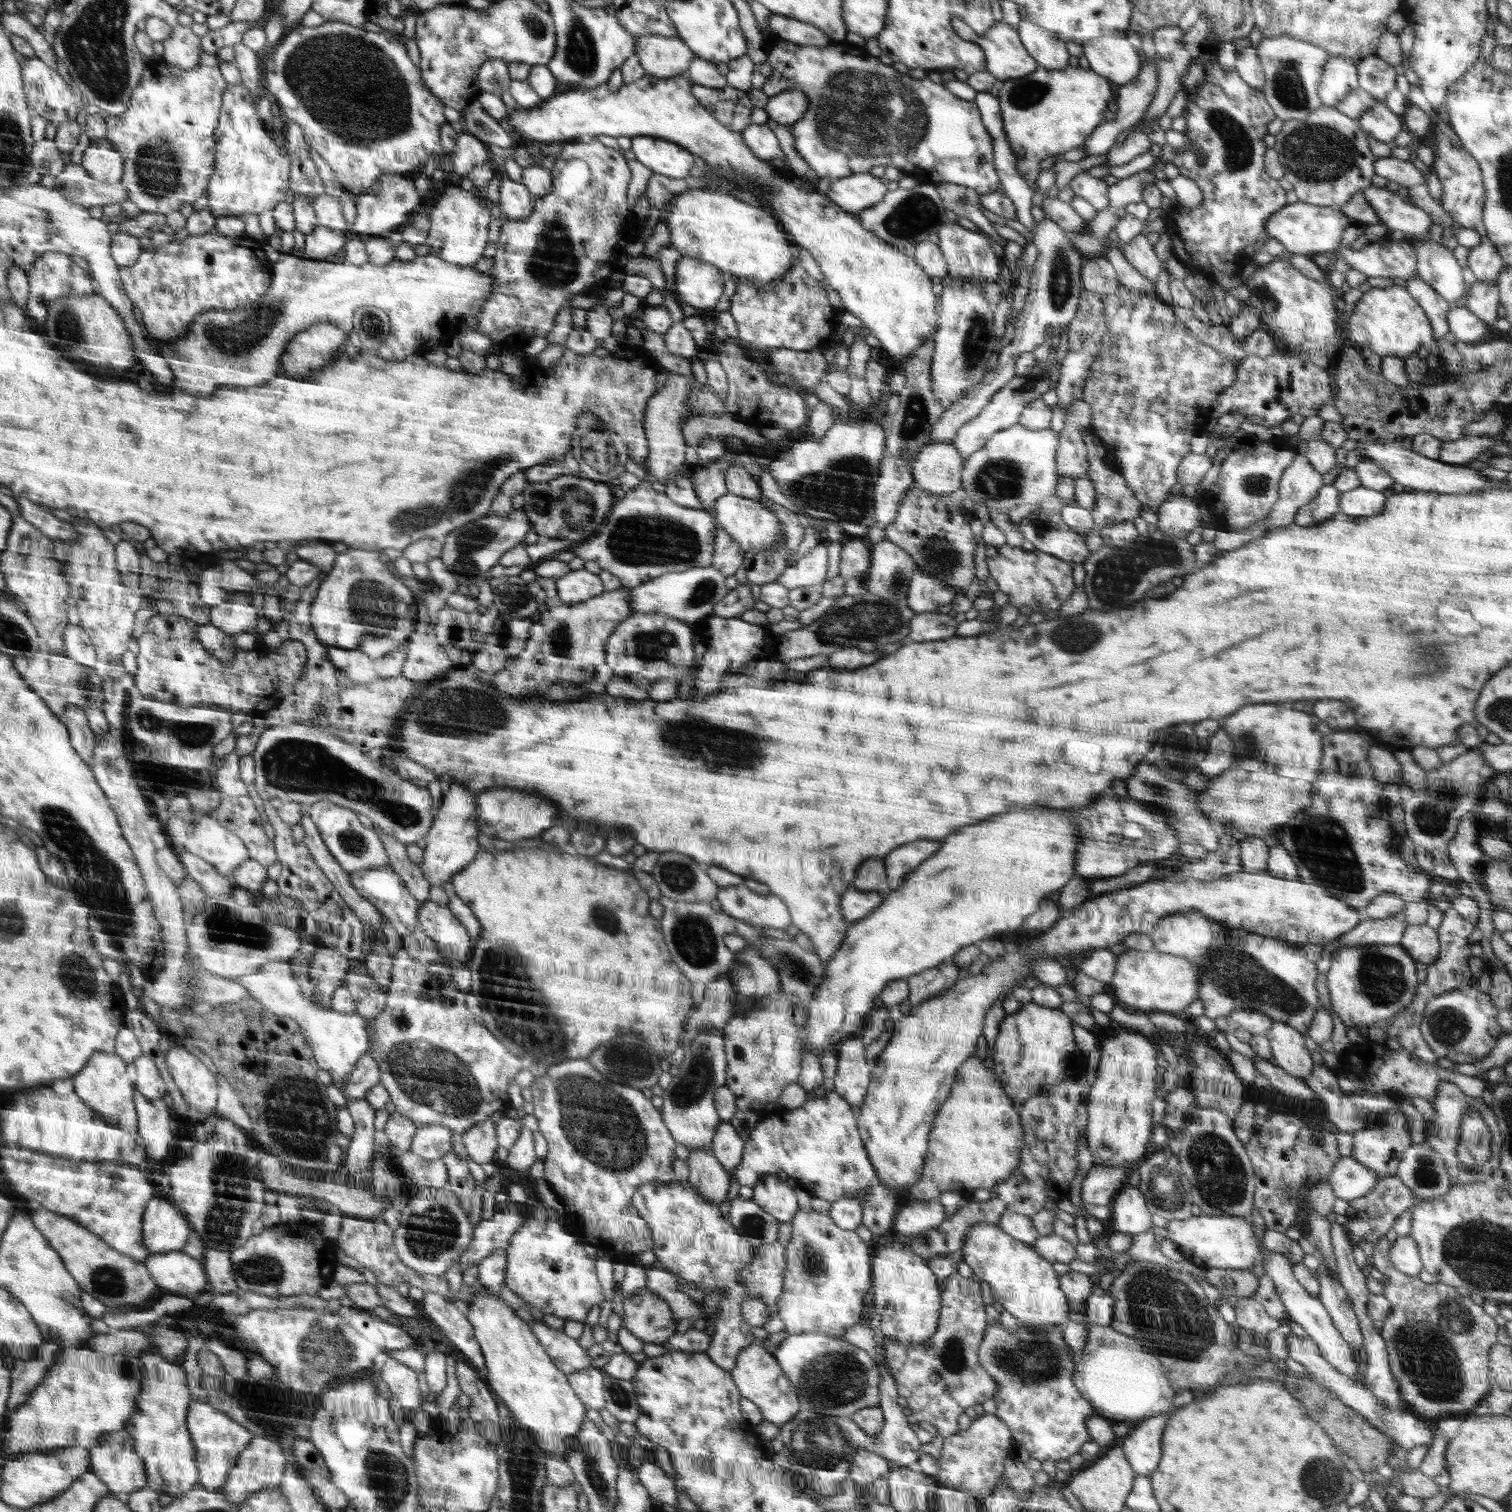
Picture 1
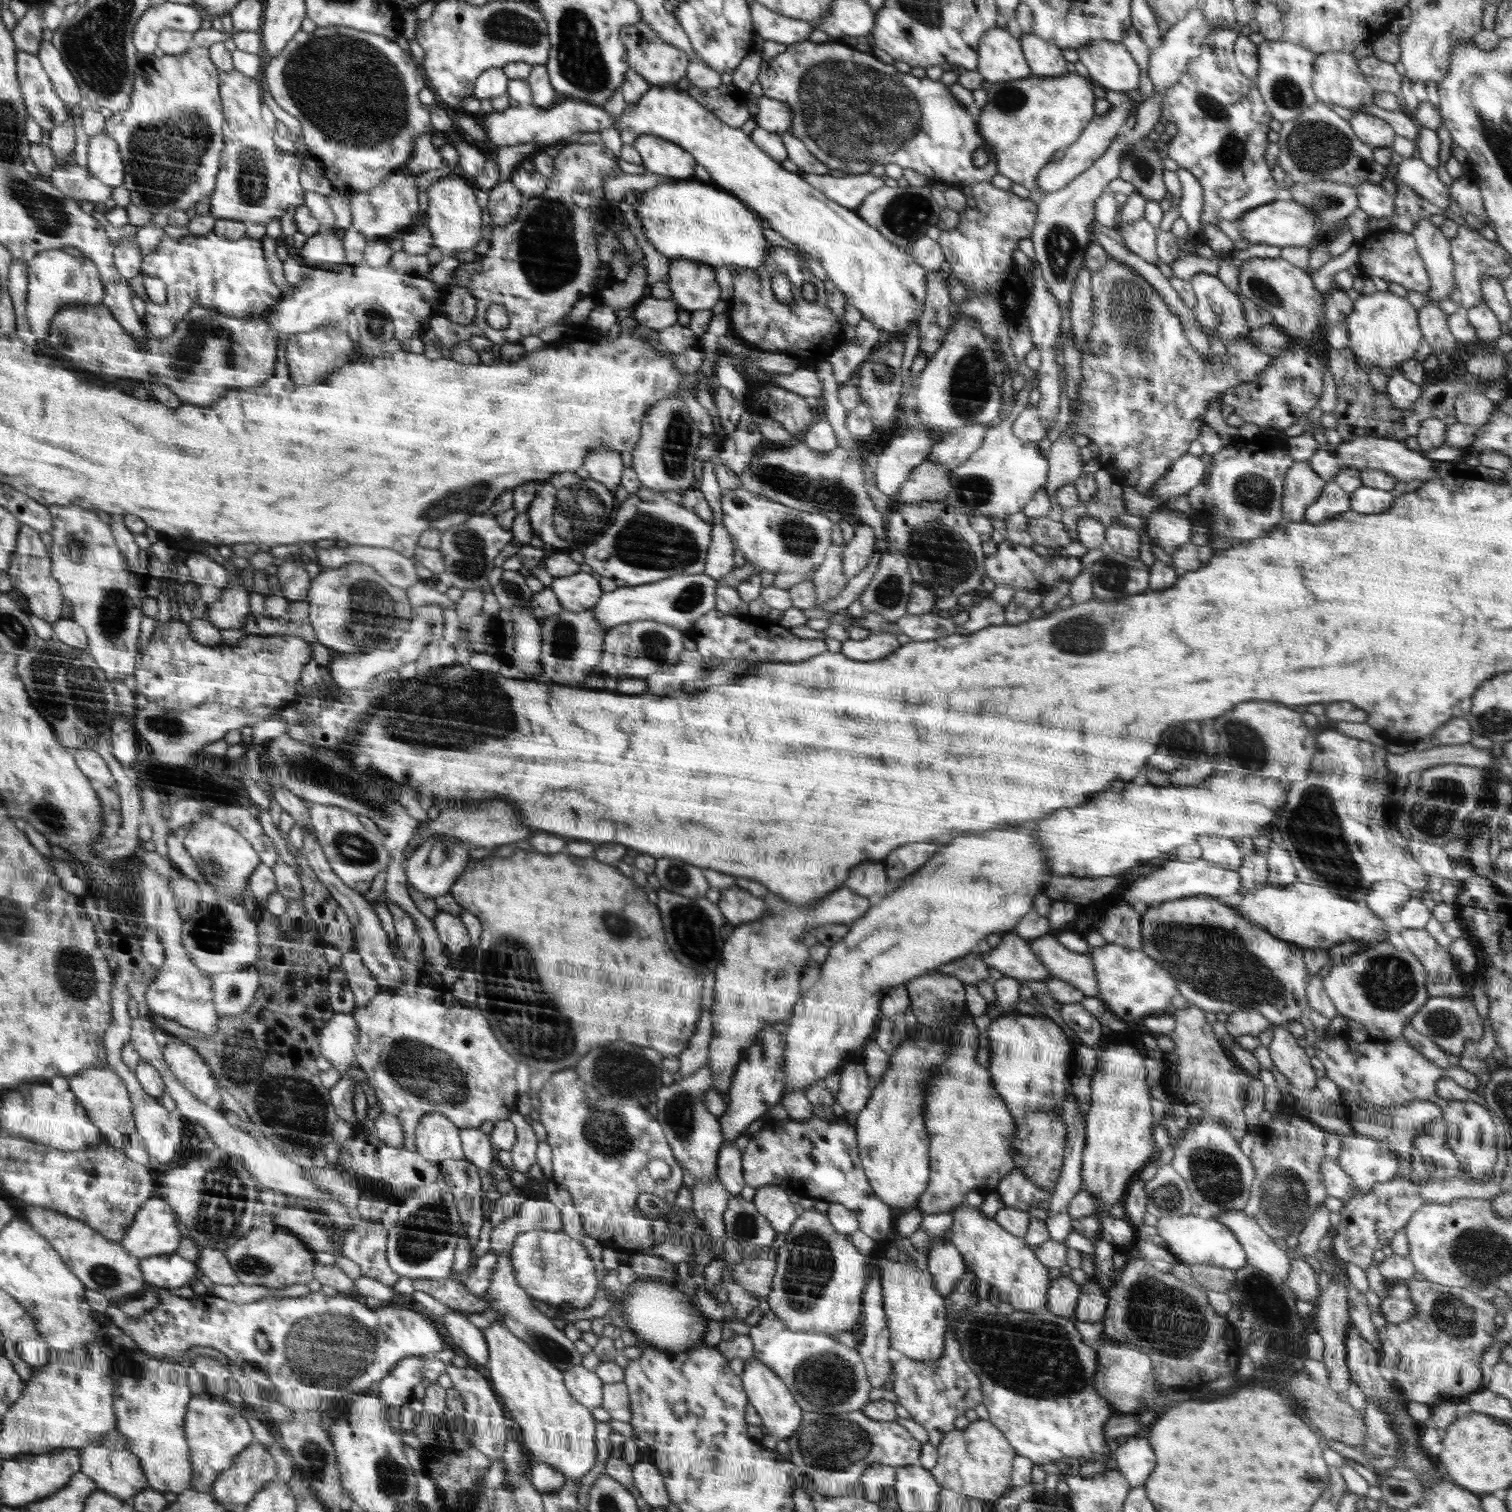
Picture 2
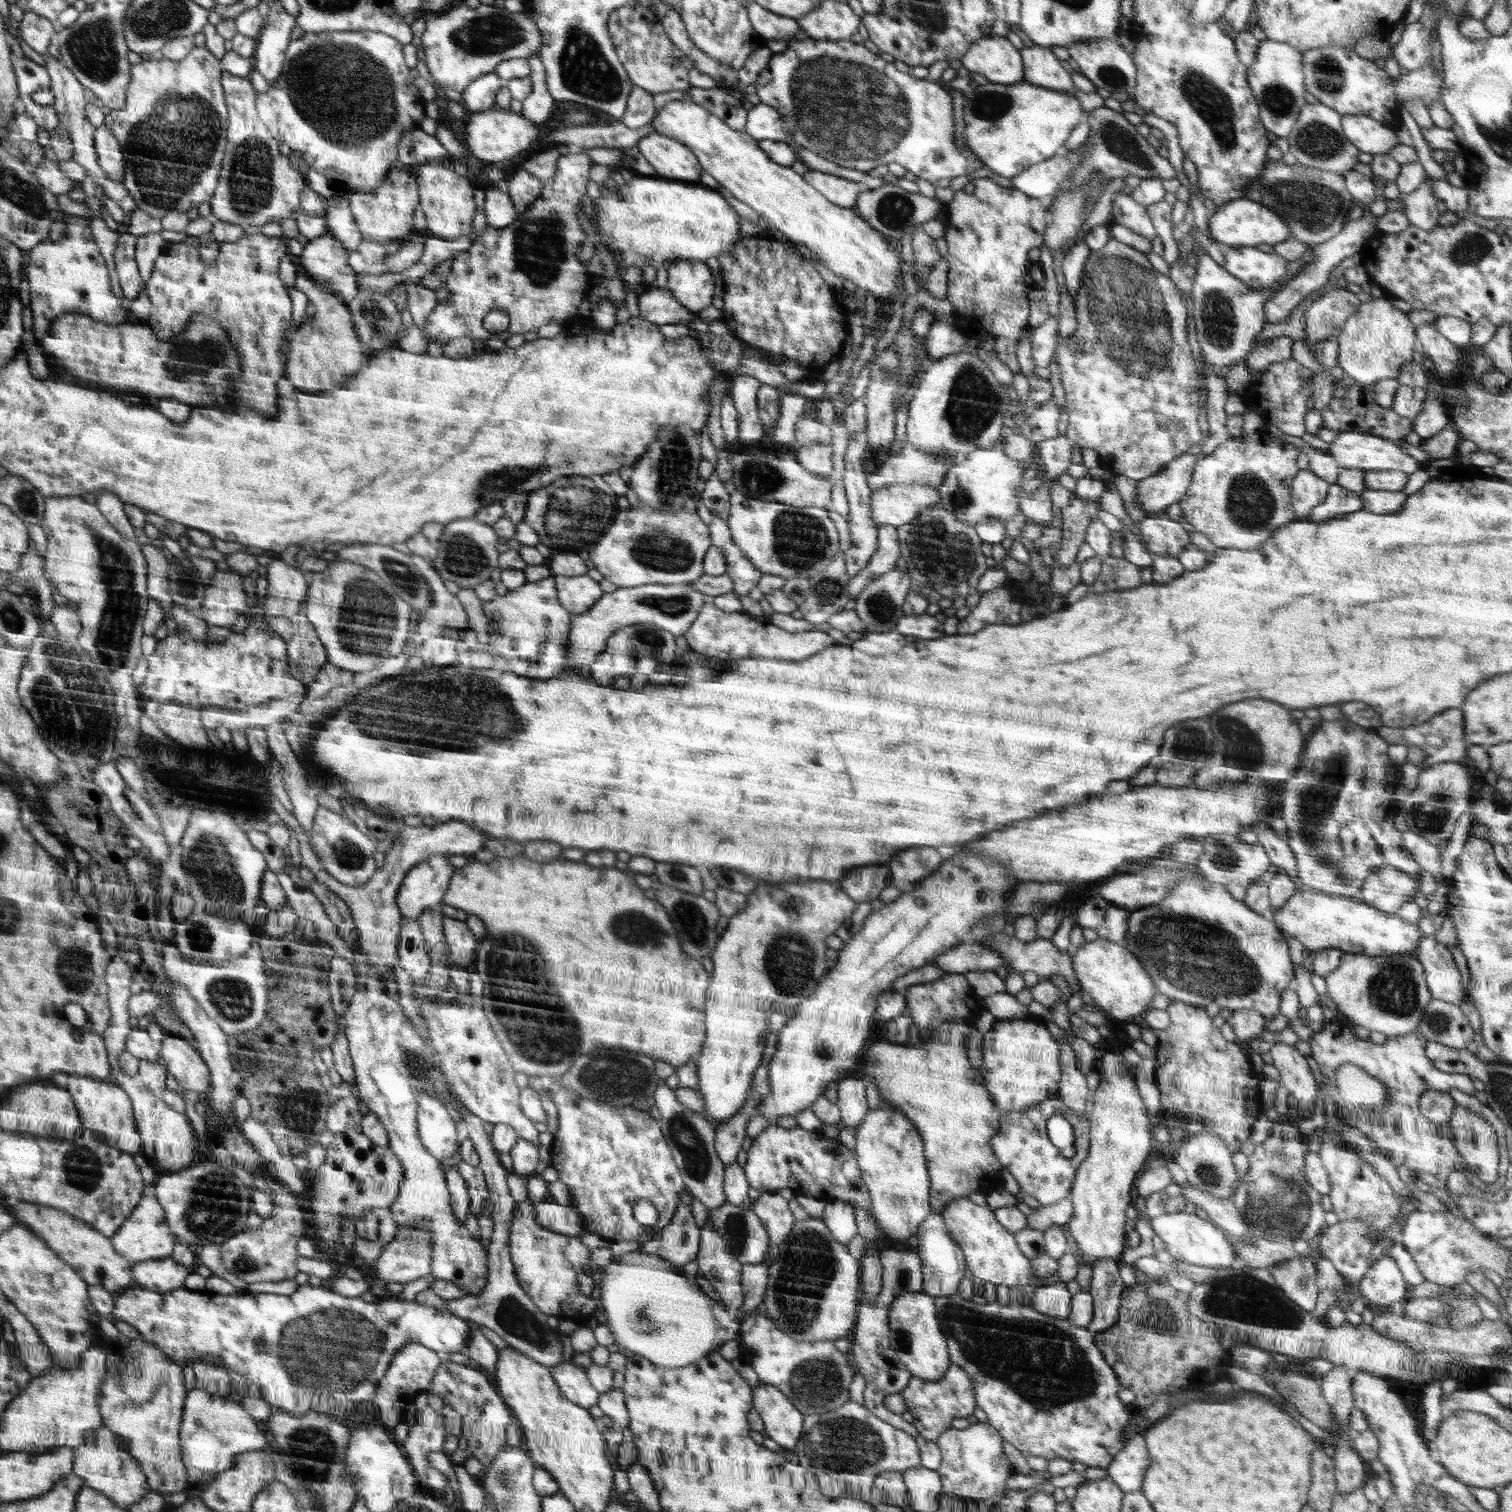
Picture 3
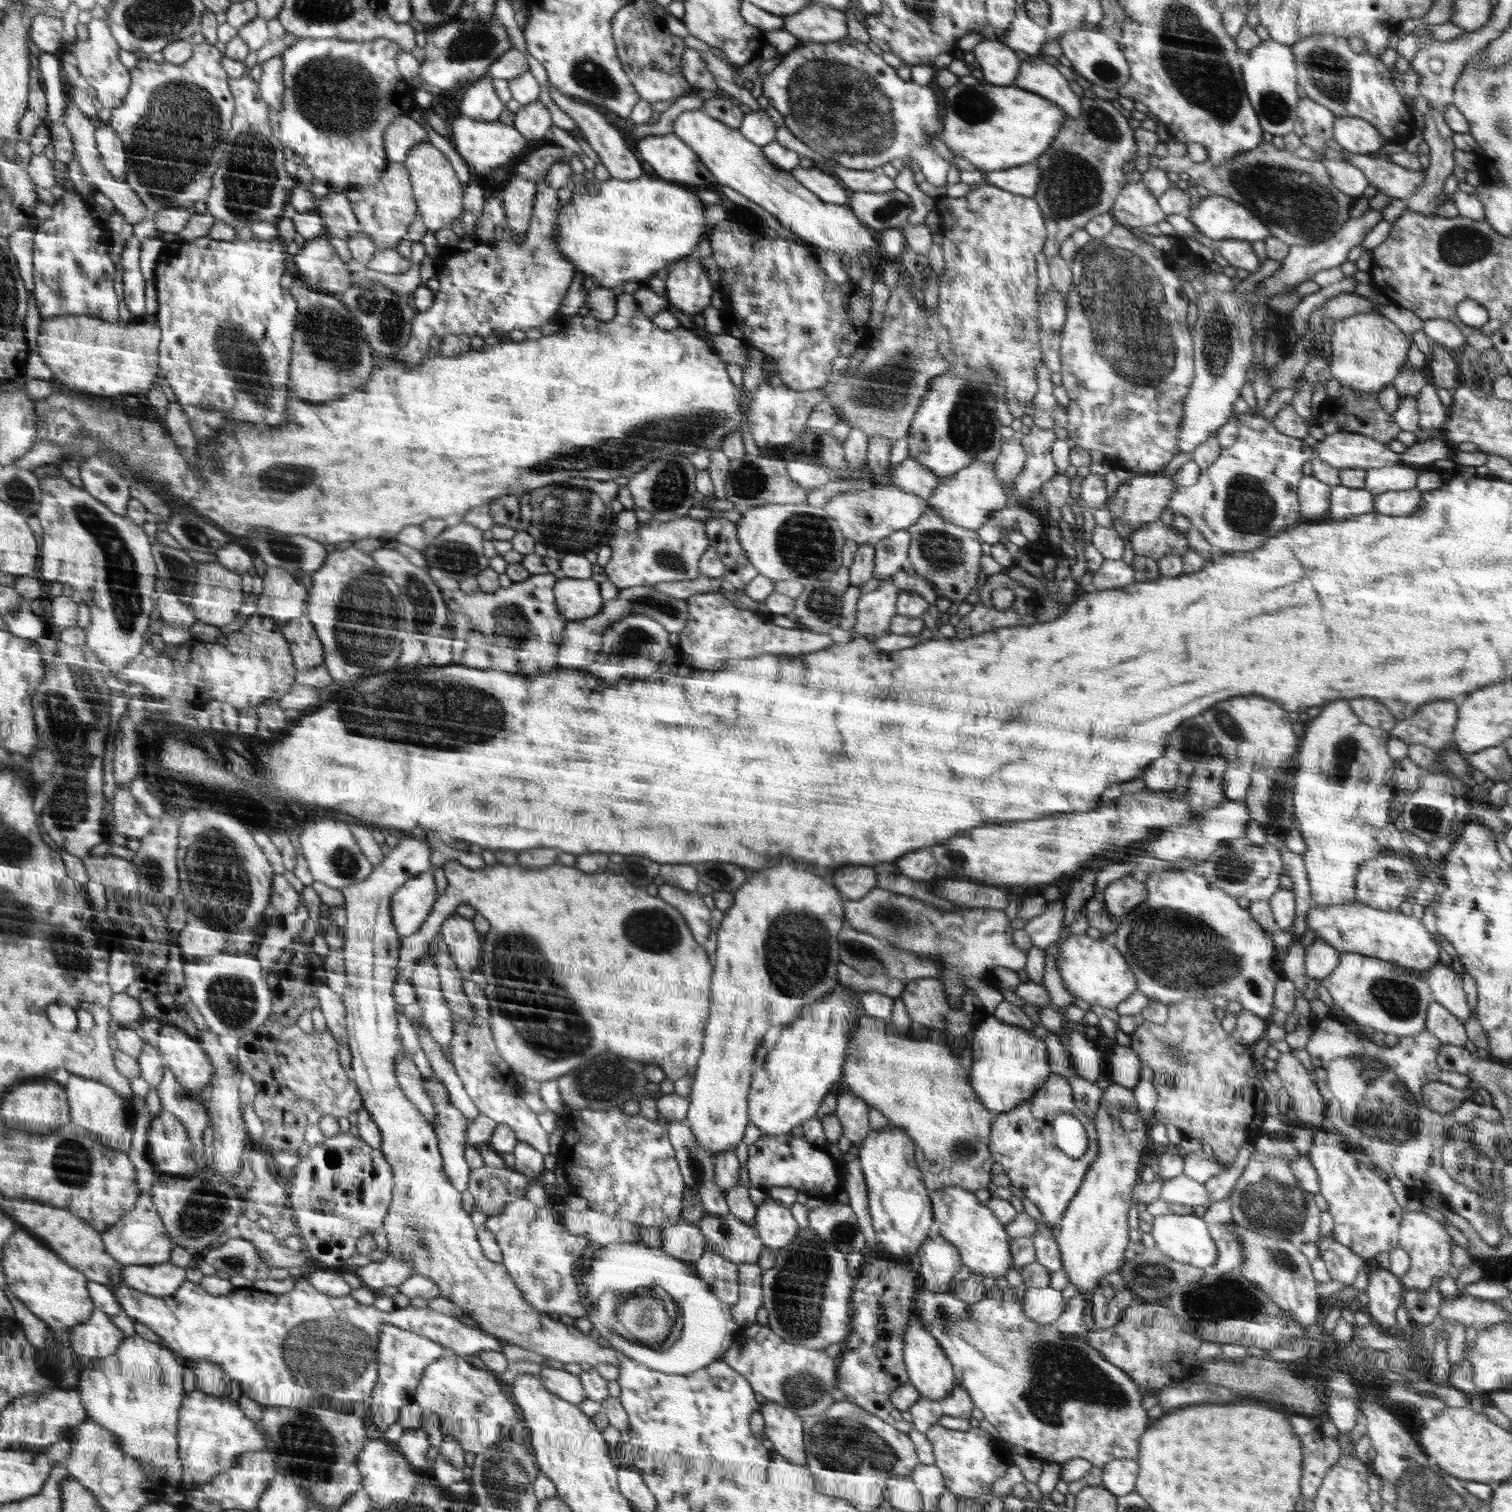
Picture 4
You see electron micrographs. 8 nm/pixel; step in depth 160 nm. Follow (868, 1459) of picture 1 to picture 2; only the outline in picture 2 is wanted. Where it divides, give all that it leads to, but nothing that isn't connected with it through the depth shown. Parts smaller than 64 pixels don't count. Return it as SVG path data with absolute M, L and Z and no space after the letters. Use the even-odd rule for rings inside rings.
M870 1463L860 1477L860 1492L869 1500L879 1501L883 1498L886 1488L892 1489L895 1483L895 1468L880 1463Z

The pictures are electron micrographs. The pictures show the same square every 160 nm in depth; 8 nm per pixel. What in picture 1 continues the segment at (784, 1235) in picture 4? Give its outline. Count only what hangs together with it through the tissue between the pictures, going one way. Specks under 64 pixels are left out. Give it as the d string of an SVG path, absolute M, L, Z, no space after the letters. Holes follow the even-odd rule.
M764 1175L752 1188L751 1199L780 1223L790 1222L795 1218L800 1206L792 1188L786 1188L784 1176Z

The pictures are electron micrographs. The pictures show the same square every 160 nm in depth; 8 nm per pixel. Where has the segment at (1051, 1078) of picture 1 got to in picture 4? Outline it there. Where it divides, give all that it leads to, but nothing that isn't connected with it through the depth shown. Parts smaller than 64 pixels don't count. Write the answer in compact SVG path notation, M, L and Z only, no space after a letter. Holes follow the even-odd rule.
M987 1015L974 1030L969 1083L978 1100L995 1116L1010 1112L1032 1098L1050 1074L1052 1072L1046 1043L1031 1031L1003 1023L992 1015Z

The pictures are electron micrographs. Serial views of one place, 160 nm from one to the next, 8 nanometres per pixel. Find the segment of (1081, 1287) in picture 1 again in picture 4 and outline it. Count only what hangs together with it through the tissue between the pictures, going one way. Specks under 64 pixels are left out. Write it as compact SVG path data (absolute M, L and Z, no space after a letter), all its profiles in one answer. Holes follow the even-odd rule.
M1050 1286L1046 1288L1030 1287L1022 1300L1024 1316L1040 1326L1055 1323L1064 1312L1065 1306L1066 1301L1061 1296L1061 1292Z

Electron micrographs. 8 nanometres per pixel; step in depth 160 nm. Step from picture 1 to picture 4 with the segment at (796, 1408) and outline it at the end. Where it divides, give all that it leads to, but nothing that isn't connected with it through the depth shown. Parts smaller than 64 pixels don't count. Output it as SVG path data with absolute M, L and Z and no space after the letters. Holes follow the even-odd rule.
M772 1401L762 1403L759 1412L766 1422L763 1437L773 1442L773 1450L792 1464L806 1468L807 1449L802 1418L784 1405Z

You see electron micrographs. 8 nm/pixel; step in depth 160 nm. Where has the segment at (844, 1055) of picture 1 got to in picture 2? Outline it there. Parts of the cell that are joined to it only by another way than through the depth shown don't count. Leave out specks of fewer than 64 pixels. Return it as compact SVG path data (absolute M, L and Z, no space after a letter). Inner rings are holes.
M861 1056L848 1062L839 1073L840 1086L835 1094L836 1101L846 1112L858 1114L867 1106L871 1090Z

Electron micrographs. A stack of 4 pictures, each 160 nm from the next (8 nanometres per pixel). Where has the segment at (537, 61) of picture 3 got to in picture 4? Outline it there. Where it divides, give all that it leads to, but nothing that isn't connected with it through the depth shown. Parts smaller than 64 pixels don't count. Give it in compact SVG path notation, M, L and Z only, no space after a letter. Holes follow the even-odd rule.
M540 99L522 105L514 116L514 128L518 129L526 139L538 140L542 143L552 129L553 123L548 109Z

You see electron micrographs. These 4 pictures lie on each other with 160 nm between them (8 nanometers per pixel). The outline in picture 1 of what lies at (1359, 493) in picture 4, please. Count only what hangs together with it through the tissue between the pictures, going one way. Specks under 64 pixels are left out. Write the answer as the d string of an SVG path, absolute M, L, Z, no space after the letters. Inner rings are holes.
M1333 484L1324 485L1314 500L1299 508L1294 523L1298 526L1312 527L1327 521L1339 512L1340 495L1341 492Z

